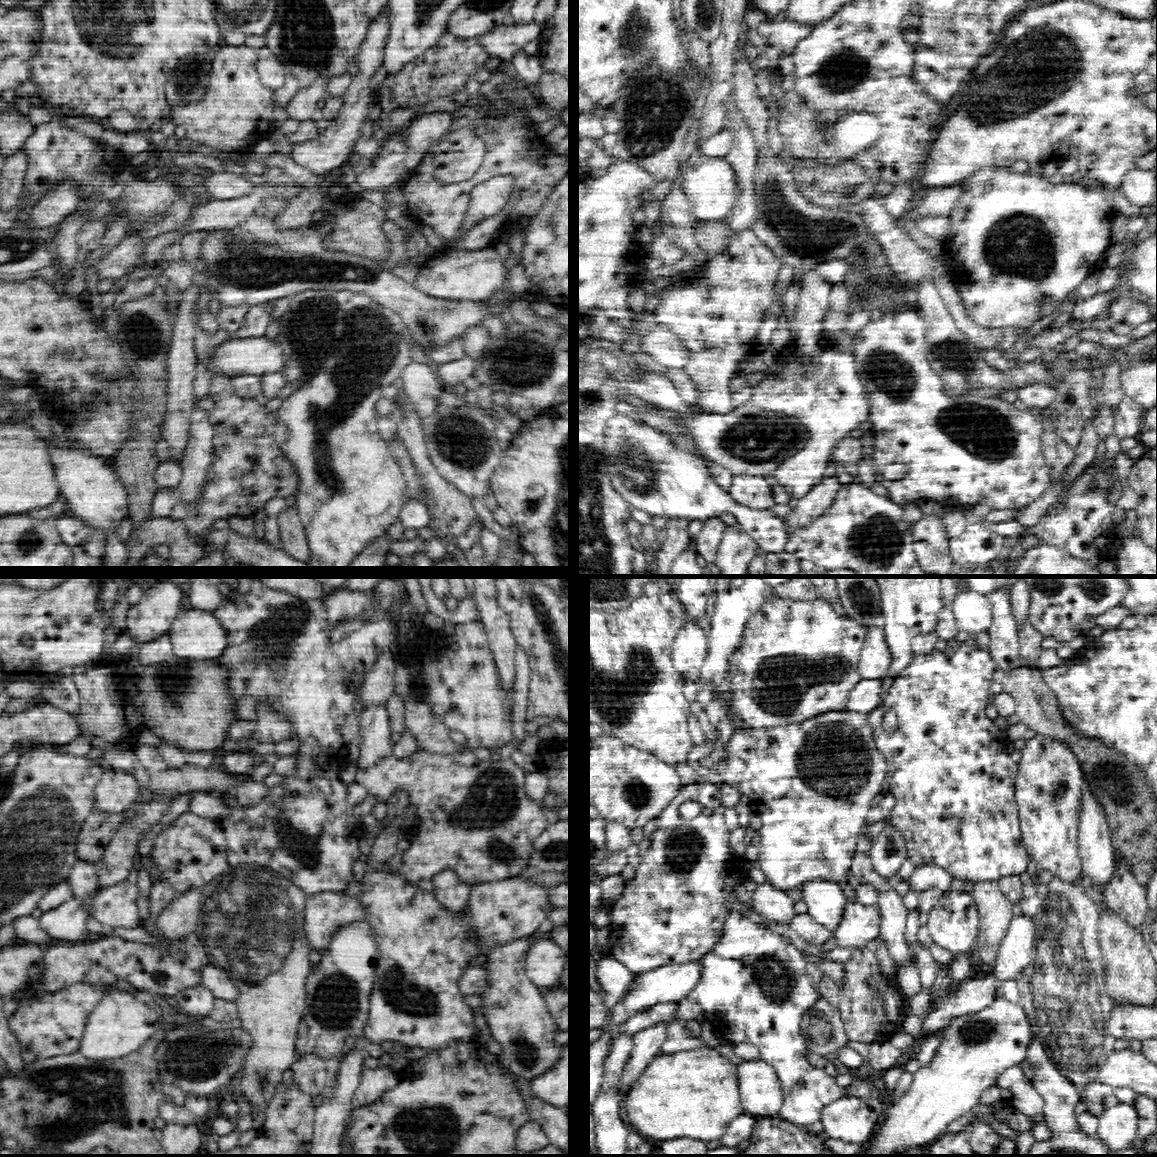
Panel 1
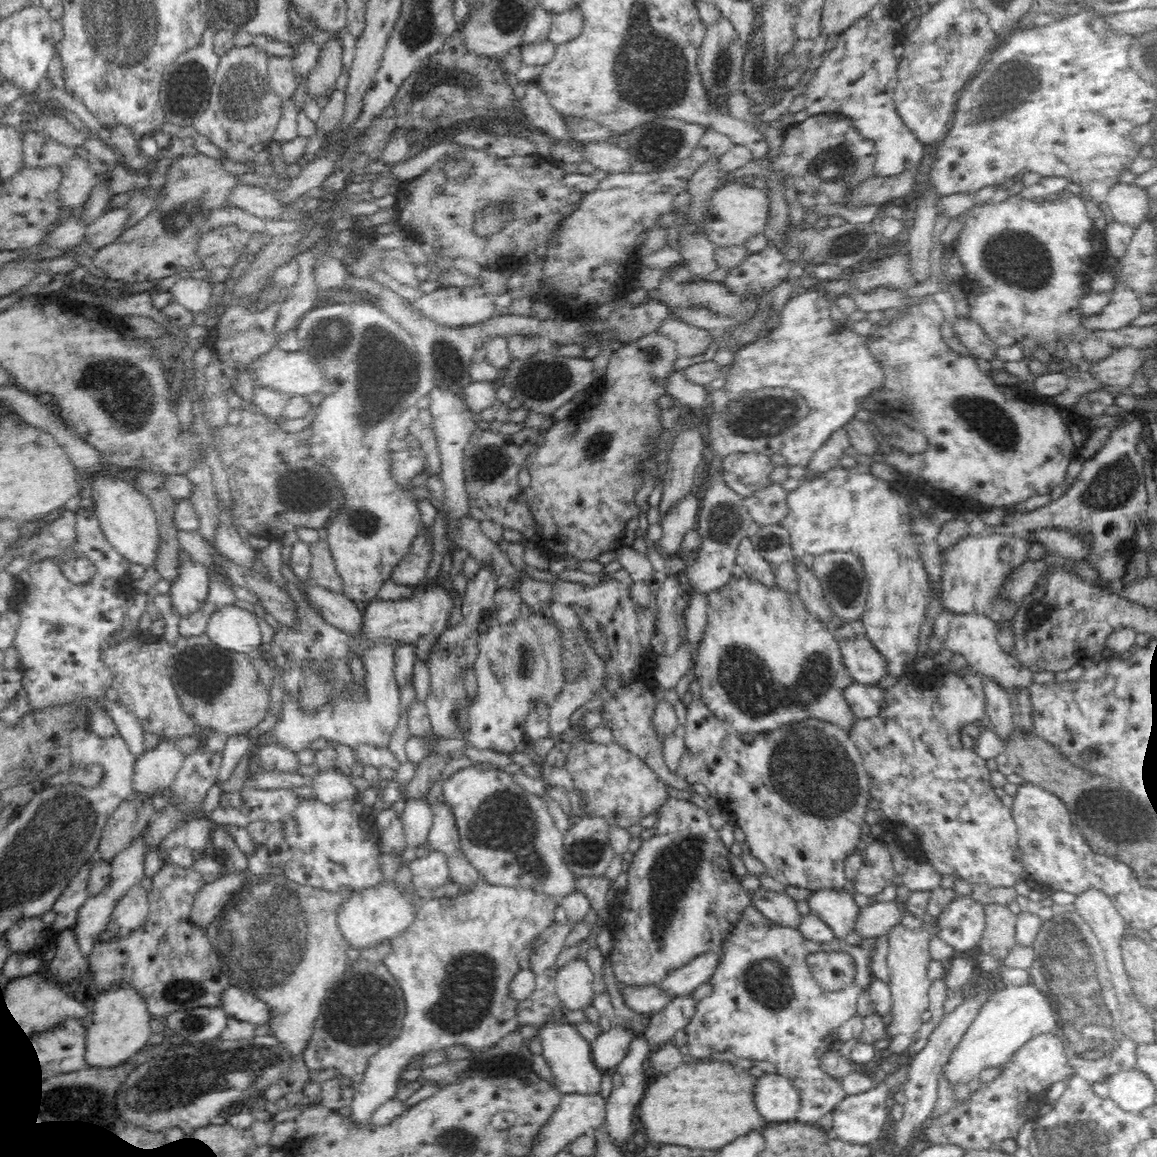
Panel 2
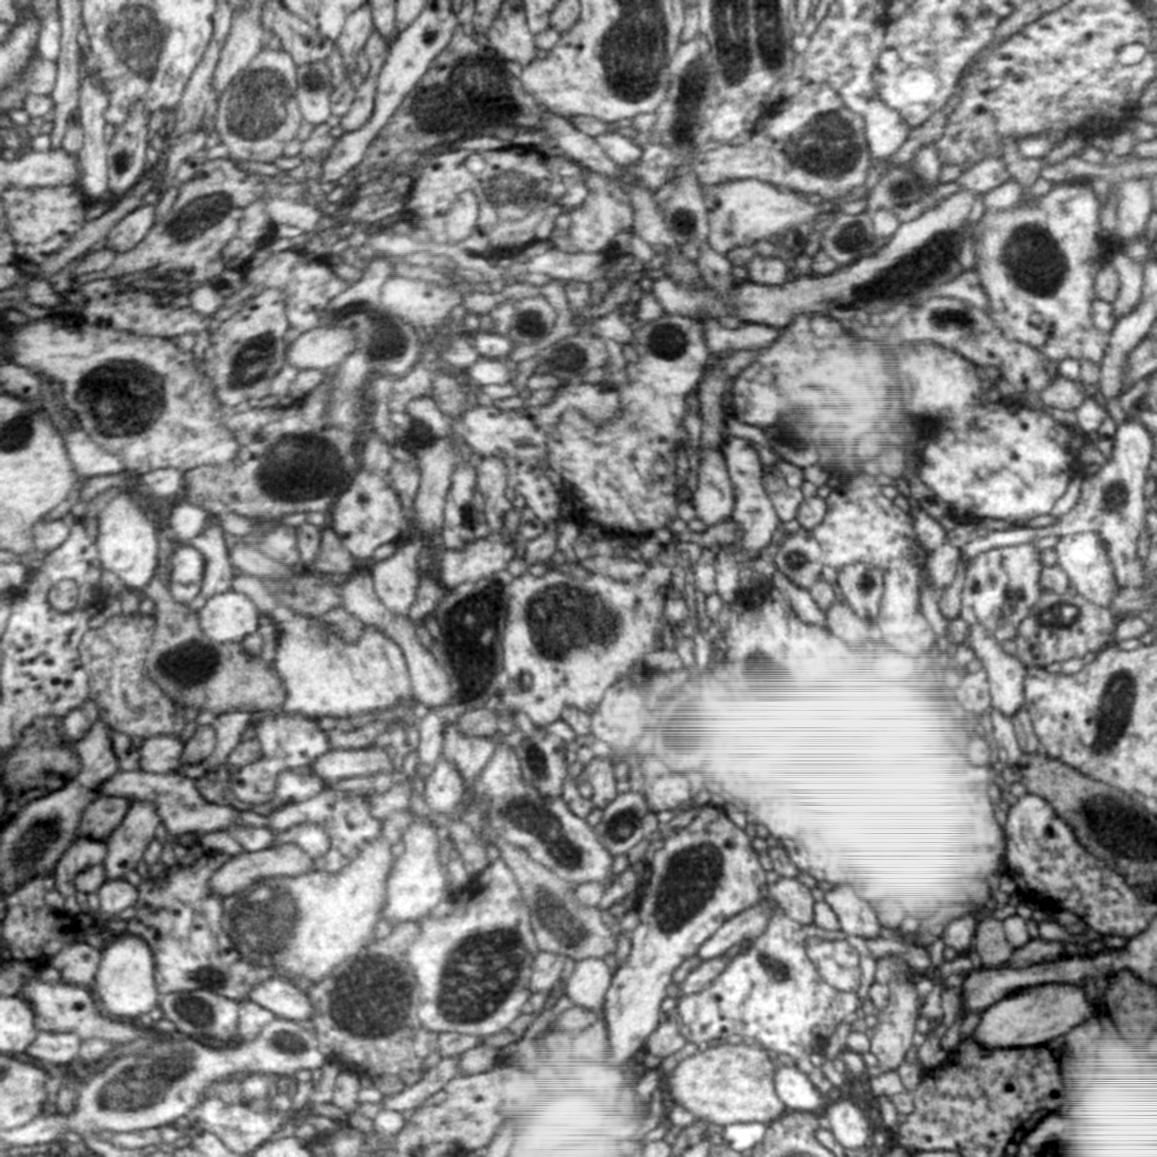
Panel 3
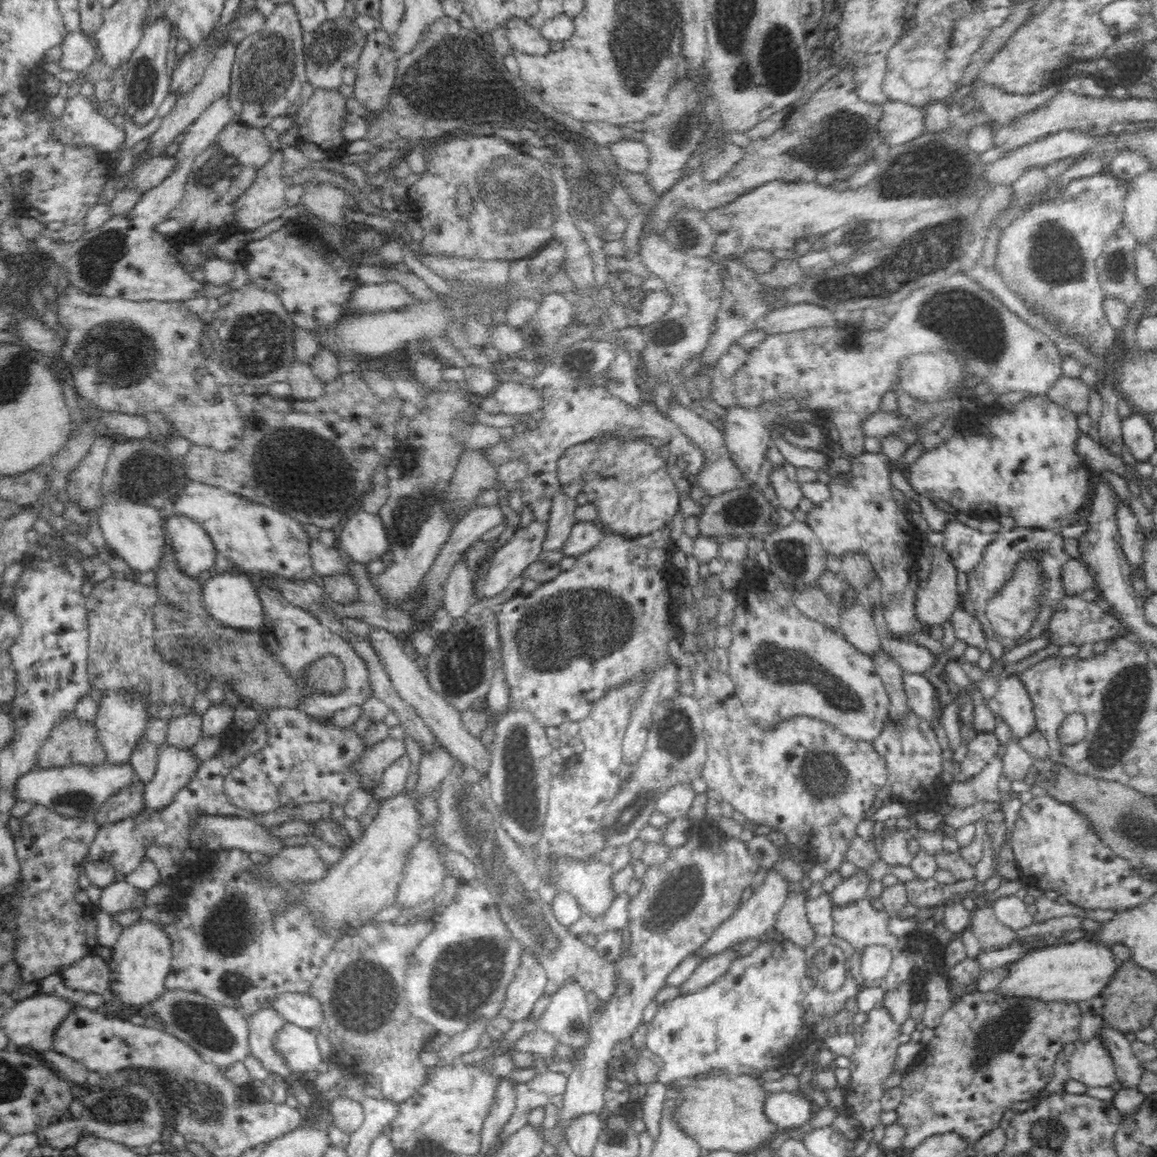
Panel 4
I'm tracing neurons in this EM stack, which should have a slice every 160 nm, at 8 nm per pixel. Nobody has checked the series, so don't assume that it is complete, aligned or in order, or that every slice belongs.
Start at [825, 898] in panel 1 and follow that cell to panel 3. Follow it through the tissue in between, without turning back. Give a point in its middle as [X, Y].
[857, 919]

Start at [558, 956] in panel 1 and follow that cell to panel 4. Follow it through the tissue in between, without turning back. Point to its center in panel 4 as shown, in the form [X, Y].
[568, 1017]

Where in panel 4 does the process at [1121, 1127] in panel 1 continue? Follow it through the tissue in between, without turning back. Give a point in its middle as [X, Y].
[1091, 1063]

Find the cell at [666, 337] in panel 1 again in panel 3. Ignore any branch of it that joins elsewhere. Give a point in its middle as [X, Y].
[751, 337]

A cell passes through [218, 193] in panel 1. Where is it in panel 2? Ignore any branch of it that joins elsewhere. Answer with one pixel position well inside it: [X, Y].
[262, 203]

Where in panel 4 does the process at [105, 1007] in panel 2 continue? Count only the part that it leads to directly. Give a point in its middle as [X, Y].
[143, 955]

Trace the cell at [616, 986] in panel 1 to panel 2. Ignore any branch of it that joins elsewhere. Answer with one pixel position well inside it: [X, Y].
[649, 1000]

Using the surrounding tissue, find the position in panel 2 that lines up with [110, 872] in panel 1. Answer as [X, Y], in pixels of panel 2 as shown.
[123, 878]

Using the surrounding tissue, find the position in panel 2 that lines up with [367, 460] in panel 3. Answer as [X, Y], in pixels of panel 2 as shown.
[370, 488]

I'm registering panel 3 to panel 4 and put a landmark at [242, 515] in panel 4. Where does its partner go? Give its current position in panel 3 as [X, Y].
[245, 522]

